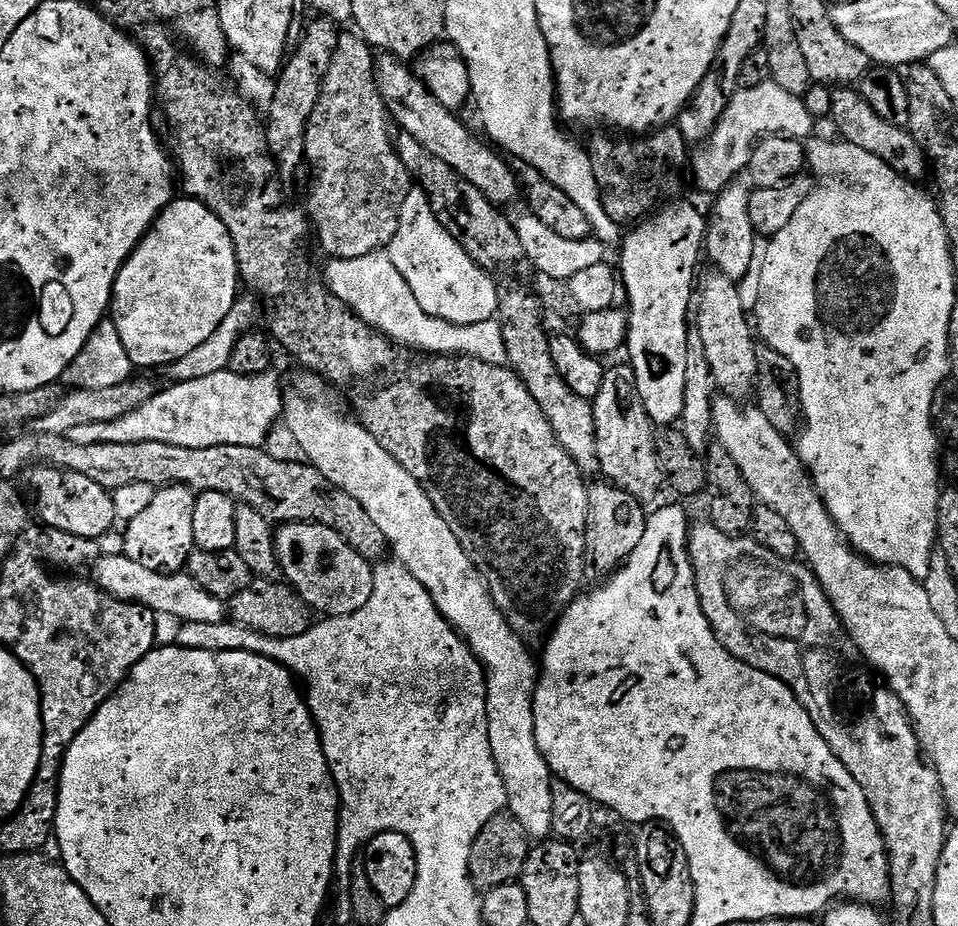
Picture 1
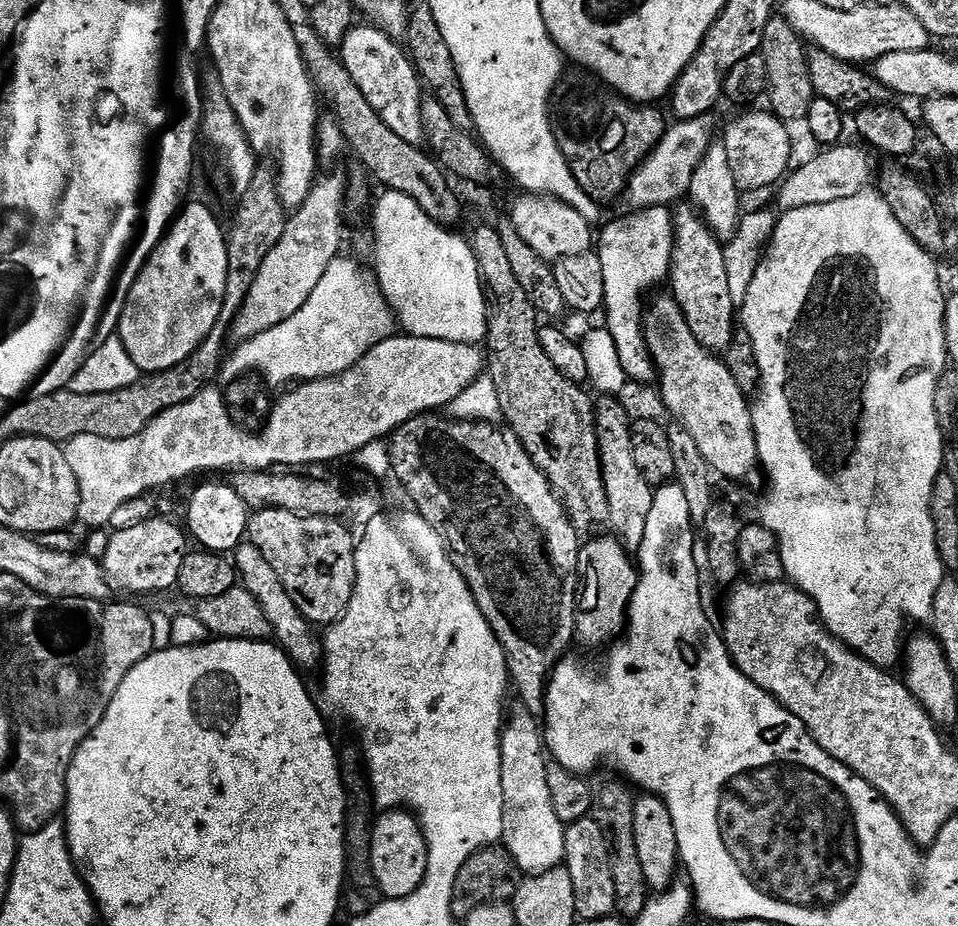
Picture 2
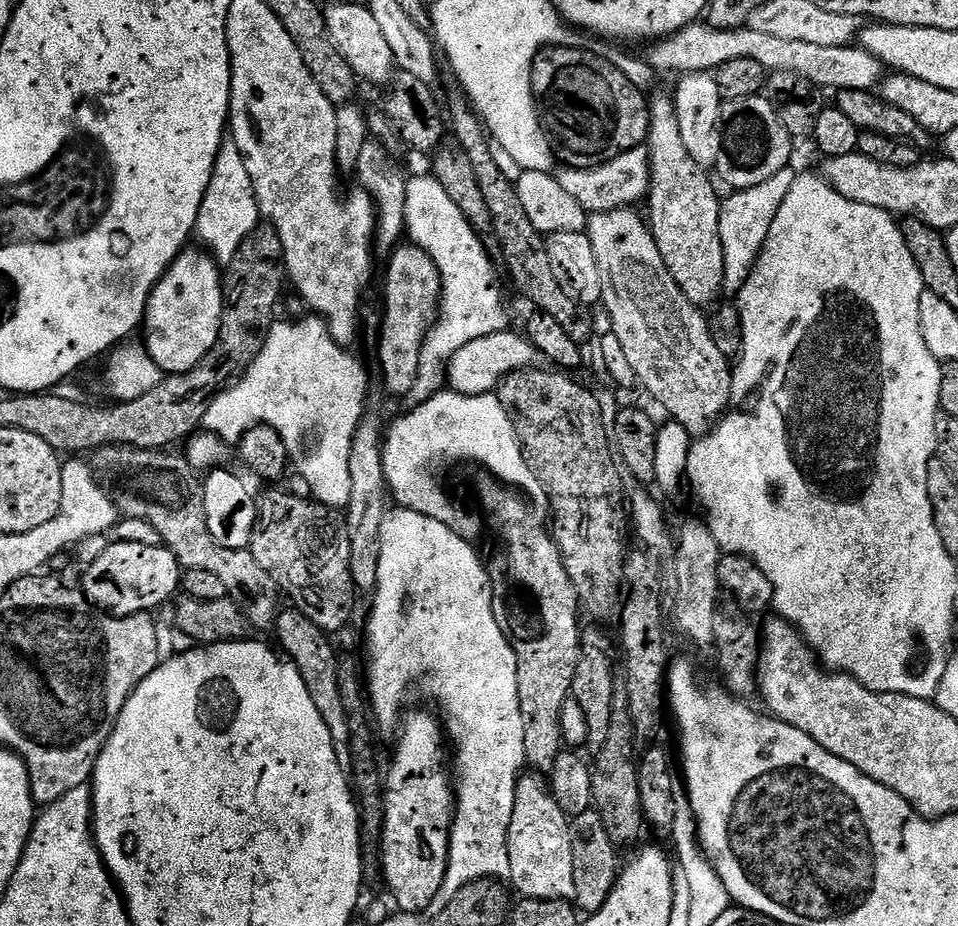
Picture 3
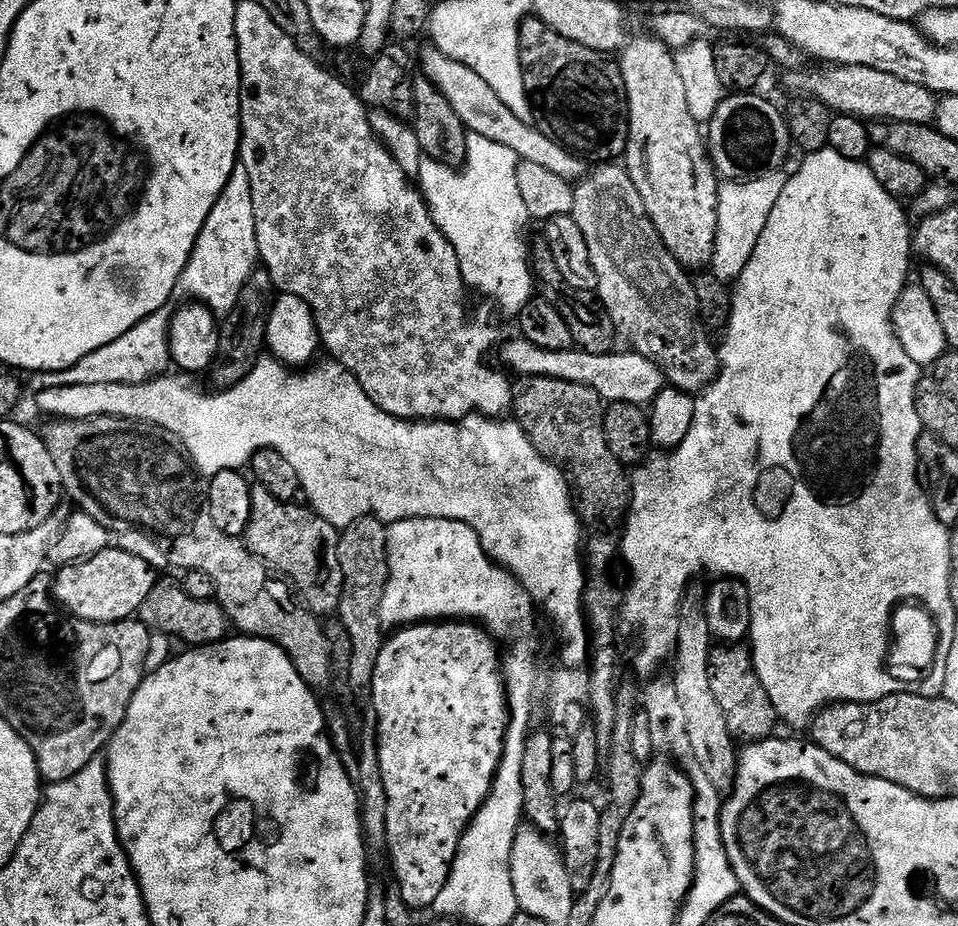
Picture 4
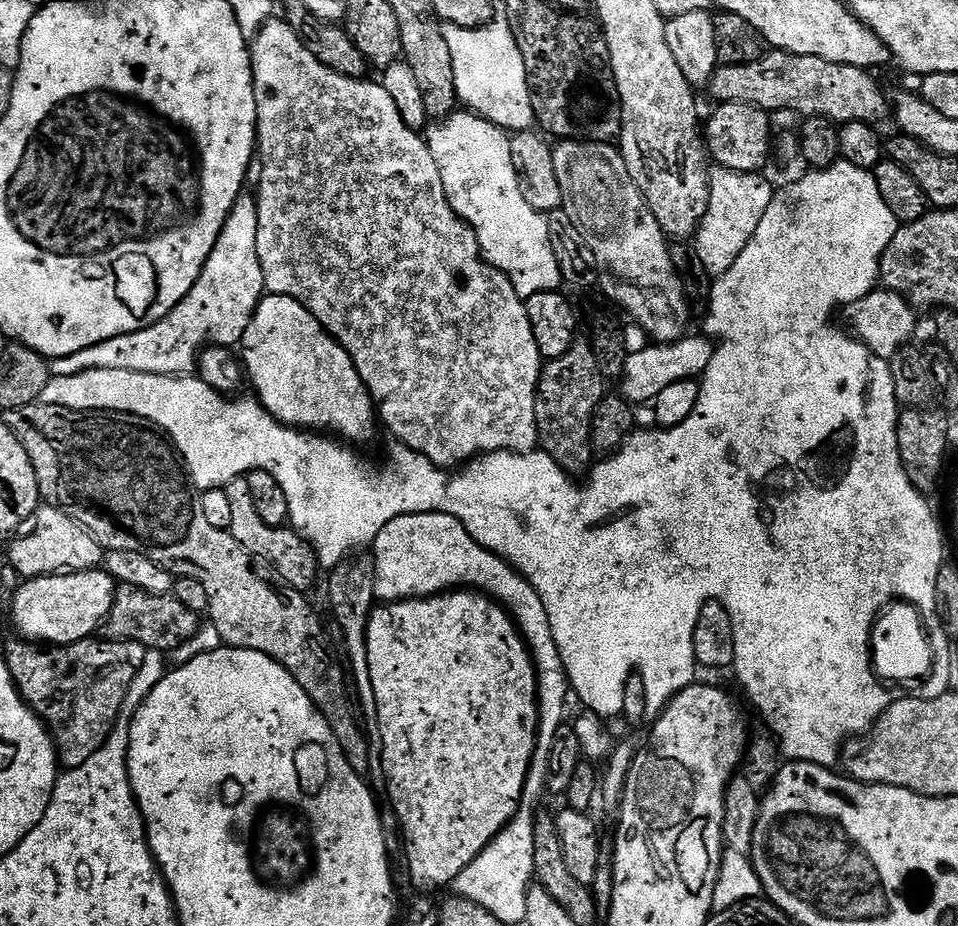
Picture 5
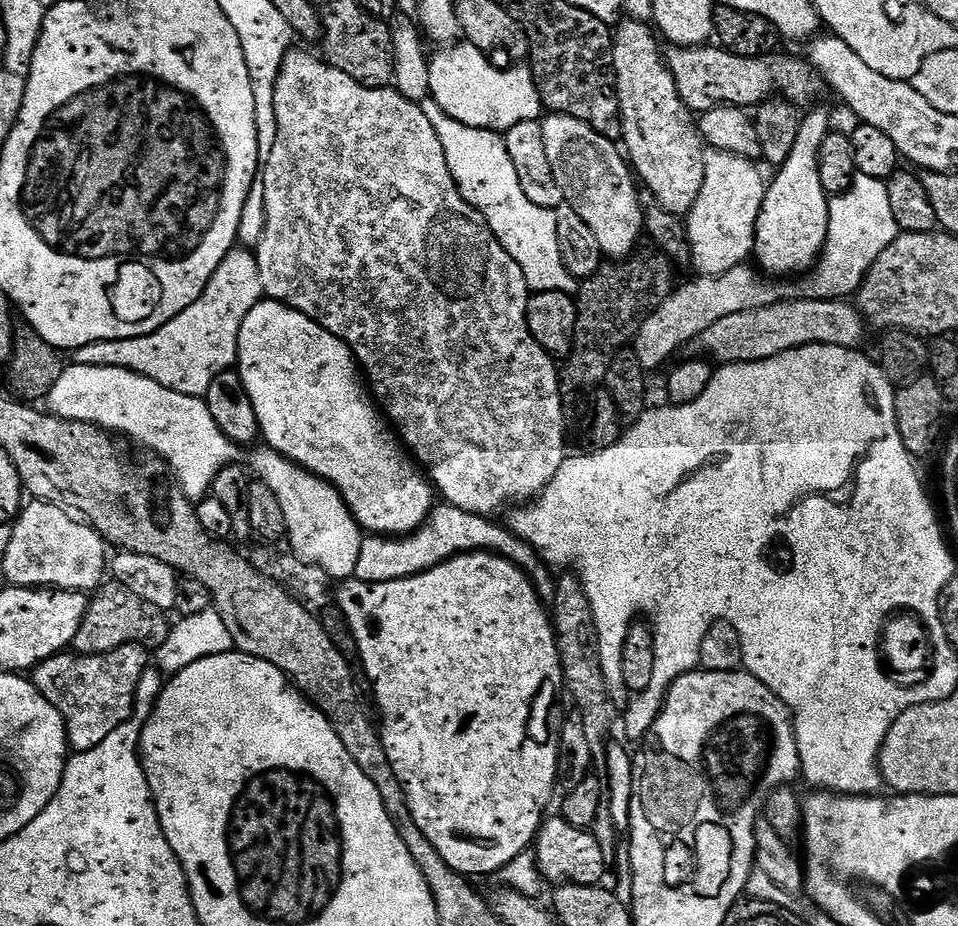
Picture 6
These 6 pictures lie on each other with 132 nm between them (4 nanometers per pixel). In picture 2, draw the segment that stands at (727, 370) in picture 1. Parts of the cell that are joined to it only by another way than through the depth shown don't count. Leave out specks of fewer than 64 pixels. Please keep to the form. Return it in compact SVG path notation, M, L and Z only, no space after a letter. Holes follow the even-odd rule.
M695 207L679 208L674 212L676 245L672 255L670 292L680 303L694 336L710 351L724 354L738 327L738 306L734 298L730 298L730 281L726 278L725 245Z

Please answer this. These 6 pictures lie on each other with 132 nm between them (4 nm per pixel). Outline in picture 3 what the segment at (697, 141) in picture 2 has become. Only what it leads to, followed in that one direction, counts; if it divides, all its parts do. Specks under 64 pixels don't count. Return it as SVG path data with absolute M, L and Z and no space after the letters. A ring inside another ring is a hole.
M644 146L626 150L626 154L618 154L618 158L597 168L564 166L561 169L561 172L555 173L557 182L562 186L562 190L567 190L573 196L574 202L578 202L578 206L582 206L589 214L639 205L639 200L641 203L652 187L652 162L648 159L648 150Z

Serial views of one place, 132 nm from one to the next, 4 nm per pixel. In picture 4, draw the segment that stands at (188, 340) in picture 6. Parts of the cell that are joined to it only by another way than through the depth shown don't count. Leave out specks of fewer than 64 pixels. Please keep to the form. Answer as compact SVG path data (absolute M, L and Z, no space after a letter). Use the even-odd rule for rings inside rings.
M237 166L230 174L218 202L214 202L214 210L210 210L210 214L198 234L198 242L186 262L180 281L176 283L175 295L181 296L181 301L184 302L205 304L217 314L235 312L240 305L242 290L253 272L257 271L259 259L258 234L254 222L254 194L250 190L250 174L246 174L243 166ZM167 311L147 316L138 326L126 330L122 338L86 354L74 366L57 372L34 372L27 377L26 388L35 394L42 390L54 390L62 386L110 386L111 384L146 384L169 371L172 364L172 347L168 341L170 316Z

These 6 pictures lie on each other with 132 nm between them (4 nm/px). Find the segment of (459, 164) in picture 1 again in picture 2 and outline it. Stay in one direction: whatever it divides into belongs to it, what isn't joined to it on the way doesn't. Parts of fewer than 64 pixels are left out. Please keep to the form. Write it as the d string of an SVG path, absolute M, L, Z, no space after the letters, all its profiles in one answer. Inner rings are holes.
M363 26L352 28L350 34L344 39L343 44L339 45L338 55L344 61L346 70L350 70L350 76L354 78L354 82L360 87L362 94L370 102L370 106L374 106L376 113L386 122L386 126L390 126L390 130L394 130L394 134L398 134L406 142L417 146L423 145L426 140L426 131L424 126L424 106L422 95L420 96L422 81L419 72L416 71L416 65L412 63L409 53L401 45L400 49L383 32L383 30L385 31L383 27L368 27L372 28L363 28Z

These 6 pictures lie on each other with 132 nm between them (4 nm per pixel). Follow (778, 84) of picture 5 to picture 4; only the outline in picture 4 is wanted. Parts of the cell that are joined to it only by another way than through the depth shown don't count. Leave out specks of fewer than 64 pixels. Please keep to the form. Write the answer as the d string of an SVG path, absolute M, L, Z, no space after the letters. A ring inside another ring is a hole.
M824 66L821 72L809 70L792 70L787 73L784 88L789 97L817 100L833 113L845 116L857 116L865 122L914 122L915 124L932 124L938 107L937 93L926 90L906 78L894 78L882 70L870 66Z

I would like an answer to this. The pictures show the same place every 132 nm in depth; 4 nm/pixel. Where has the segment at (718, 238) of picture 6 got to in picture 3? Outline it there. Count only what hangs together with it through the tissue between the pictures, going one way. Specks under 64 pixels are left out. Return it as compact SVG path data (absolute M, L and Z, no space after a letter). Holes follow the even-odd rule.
M789 166L778 170L770 182L762 182L762 186L750 186L733 191L732 196L725 195L720 206L720 233L722 234L722 250L726 270L724 271L725 297L739 297L742 286L750 278L754 266L760 257L762 246L774 226L774 218L786 202L786 194L790 194L790 186L794 186L798 172L795 167Z

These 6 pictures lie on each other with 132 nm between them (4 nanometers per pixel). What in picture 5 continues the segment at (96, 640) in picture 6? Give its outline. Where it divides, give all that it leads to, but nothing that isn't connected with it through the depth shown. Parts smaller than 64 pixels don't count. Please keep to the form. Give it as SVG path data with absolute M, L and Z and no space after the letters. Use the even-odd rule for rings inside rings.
M124 586L116 593L116 600L112 603L112 609L106 621L107 639L110 640L133 640L141 644L145 650L156 649L165 654L171 653L172 649L180 644L186 643L200 629L202 620L197 613L191 612L182 602L178 602L175 595L165 594L163 596L153 596L147 592L133 590L131 587Z

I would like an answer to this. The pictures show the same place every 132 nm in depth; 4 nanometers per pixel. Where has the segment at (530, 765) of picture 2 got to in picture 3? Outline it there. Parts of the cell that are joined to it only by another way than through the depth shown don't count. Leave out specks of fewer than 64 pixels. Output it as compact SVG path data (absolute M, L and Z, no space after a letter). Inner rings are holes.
M536 774L521 775L514 794L514 814L508 831L511 887L530 900L567 900L575 897L574 850L570 817L554 802L551 791Z

